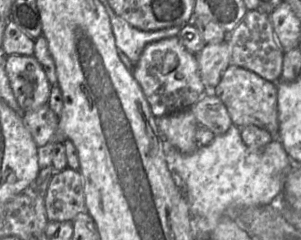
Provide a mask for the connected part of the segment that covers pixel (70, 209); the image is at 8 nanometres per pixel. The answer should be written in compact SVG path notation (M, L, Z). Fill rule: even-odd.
M67 167L61 172L54 173L46 192L45 208L49 222L72 222L78 214L87 213L84 181L79 171Z

